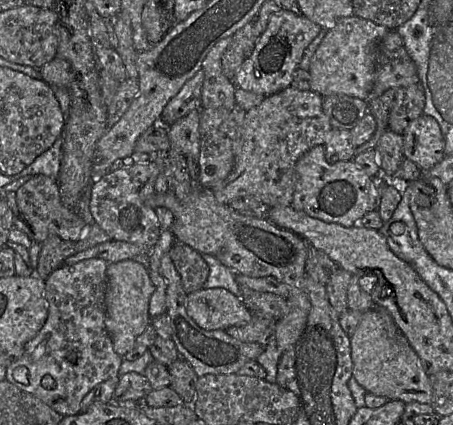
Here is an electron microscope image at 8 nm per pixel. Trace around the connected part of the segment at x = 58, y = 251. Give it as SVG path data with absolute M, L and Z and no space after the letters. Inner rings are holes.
M50 236L41 243L35 274L45 280L53 271L65 263L65 260L78 253L76 242L64 240L59 236Z

